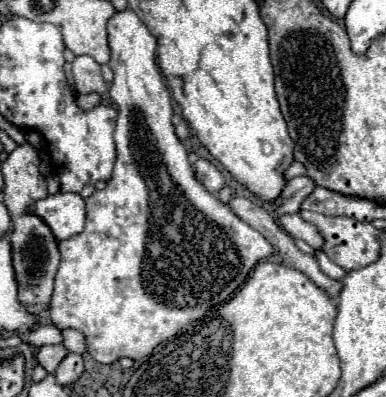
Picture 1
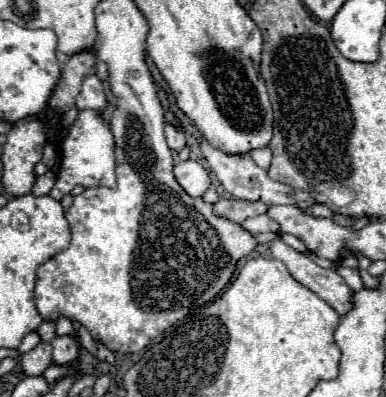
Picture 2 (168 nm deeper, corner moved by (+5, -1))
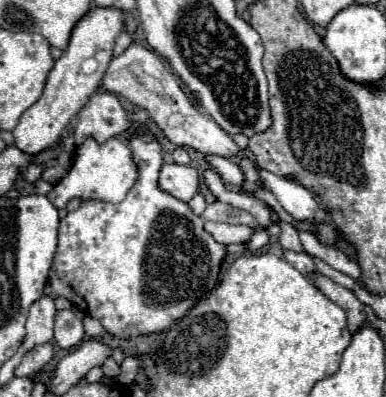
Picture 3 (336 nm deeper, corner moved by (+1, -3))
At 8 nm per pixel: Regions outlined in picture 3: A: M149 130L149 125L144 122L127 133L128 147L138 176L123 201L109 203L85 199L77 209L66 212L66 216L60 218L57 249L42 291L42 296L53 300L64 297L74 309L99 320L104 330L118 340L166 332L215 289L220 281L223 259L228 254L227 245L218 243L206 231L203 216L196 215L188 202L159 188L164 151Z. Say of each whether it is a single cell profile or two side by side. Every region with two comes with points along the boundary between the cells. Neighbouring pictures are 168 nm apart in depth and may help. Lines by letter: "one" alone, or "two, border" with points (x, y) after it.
A: one

